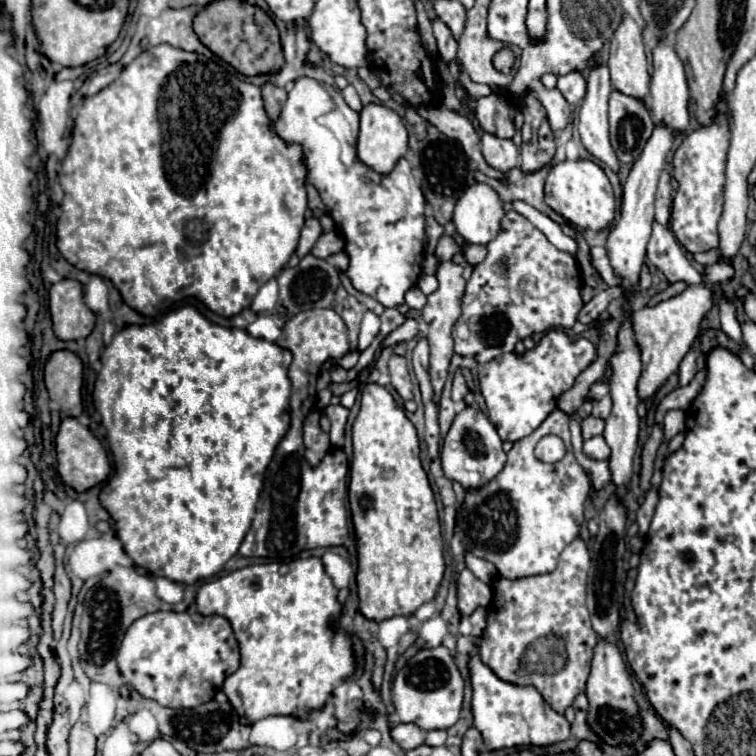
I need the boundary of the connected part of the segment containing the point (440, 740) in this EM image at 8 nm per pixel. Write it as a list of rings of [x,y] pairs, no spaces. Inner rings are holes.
[[[444,729],[426,731],[426,745],[438,747],[438,745],[444,745],[444,741],[446,741],[446,731],[444,731]]]

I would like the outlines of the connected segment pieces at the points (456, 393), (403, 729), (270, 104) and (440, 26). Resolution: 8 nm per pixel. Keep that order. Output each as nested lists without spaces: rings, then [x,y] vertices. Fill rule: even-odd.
[[[456,375],[454,377],[454,383],[452,383],[452,399],[458,403],[458,401],[462,401],[466,397],[466,393],[468,393],[468,387],[466,387],[464,377],[462,375]]]
[[[400,723],[392,727],[392,739],[402,747],[402,749],[416,749],[424,745],[424,731],[416,723]]]
[[[264,85],[262,87],[262,97],[264,97],[264,109],[272,121],[272,129],[274,129],[274,123],[280,115],[280,109],[286,101],[286,91],[280,89],[280,87],[274,87],[274,85]]]
[[[434,19],[434,35],[436,35],[436,41],[438,41],[440,59],[444,63],[454,61],[456,59],[456,51],[458,51],[458,43],[454,41],[454,37],[450,35],[450,29],[440,19]]]

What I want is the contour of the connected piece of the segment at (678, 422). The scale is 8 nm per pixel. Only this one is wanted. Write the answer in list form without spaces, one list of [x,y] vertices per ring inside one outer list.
[[[668,411],[664,417],[664,439],[670,441],[676,433],[680,433],[680,429],[684,429],[684,421],[686,421],[684,411]]]

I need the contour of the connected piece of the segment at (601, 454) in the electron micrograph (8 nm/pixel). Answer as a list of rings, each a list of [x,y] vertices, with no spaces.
[[[598,435],[594,439],[584,441],[584,455],[590,459],[608,459],[610,457],[610,447],[606,445],[604,437]]]

